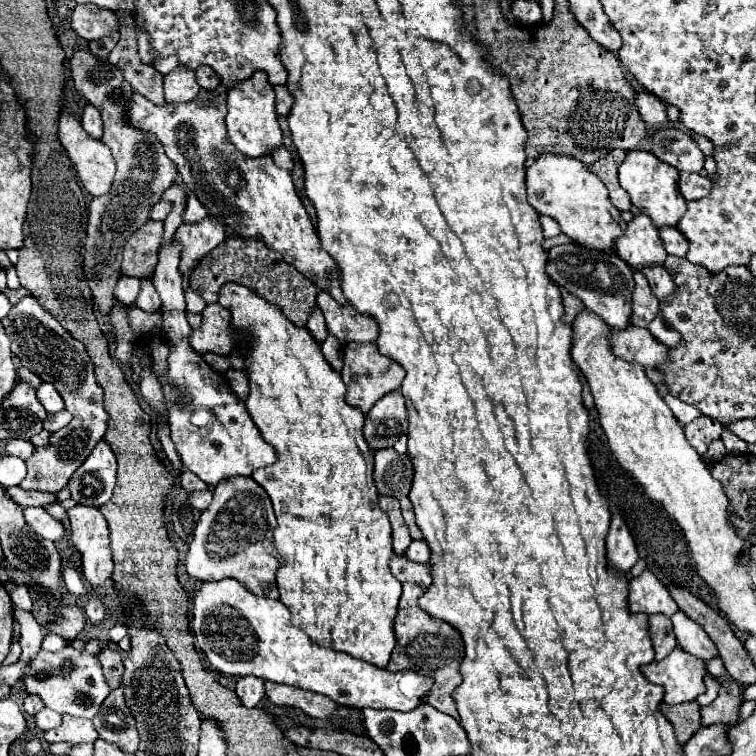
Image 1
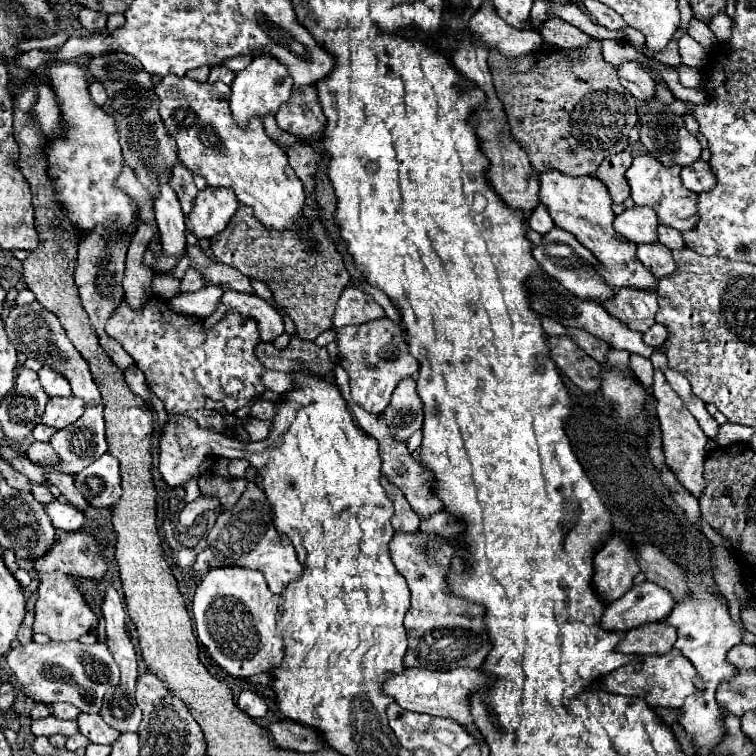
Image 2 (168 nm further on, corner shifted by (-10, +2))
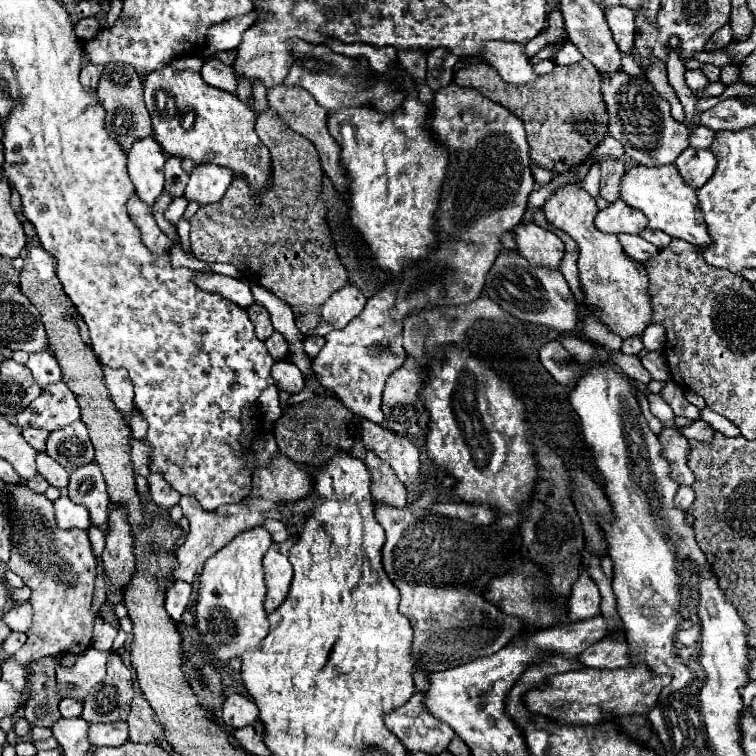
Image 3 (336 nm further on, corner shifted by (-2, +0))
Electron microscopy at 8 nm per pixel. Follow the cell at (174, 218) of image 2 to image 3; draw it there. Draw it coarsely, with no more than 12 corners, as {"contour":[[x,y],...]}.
{"contour":[[154,137],[128,151],[128,177],[150,207],[164,189],[164,155]]}

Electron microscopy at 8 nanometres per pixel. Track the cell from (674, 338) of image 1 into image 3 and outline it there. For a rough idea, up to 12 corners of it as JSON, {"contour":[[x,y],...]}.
{"contour":[[640,337],[622,341],[620,351],[626,355],[638,355],[644,349]]}

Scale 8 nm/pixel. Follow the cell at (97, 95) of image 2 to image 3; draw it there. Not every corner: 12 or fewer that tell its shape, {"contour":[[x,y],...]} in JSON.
{"contour":[[84,63],[80,83],[96,89],[104,65]]}

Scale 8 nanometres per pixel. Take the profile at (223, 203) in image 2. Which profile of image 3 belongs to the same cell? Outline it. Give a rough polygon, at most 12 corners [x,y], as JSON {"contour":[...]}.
{"contour":[[214,163],[192,169],[184,195],[200,205],[224,197],[234,175]]}

